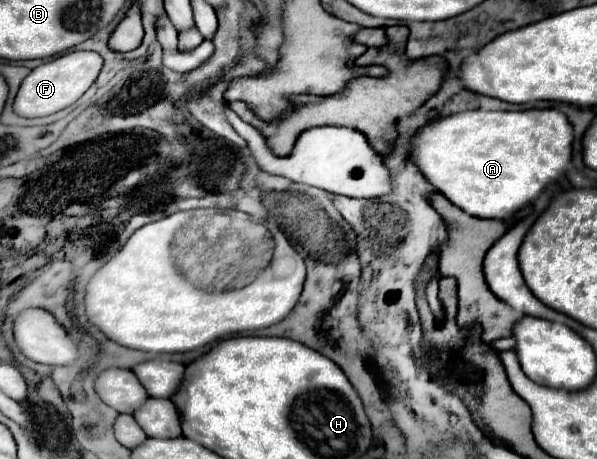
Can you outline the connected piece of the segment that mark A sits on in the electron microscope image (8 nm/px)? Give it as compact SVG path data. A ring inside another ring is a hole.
M554 108L486 112L468 110L428 122L410 142L410 160L454 206L476 218L506 218L536 200L546 184L566 174L572 126Z

